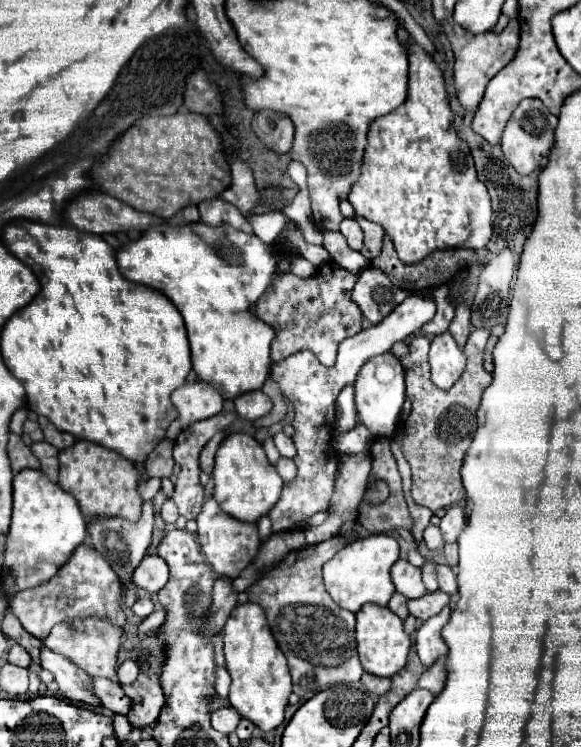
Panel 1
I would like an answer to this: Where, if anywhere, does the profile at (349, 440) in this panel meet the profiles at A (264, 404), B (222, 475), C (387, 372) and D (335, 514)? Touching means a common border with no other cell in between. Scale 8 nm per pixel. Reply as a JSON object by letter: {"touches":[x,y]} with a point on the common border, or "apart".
{"A":"apart","B":"apart","C":{"touches":[368,429]},"D":{"touches":[354,453]}}

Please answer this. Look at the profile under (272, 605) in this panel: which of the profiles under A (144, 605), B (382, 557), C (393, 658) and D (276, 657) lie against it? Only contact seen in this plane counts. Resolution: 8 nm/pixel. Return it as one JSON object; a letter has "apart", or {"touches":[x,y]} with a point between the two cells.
{"A":"apart","B":{"touches":[325,586]},"C":{"touches":[356,644]},"D":{"touches":[275,641]}}

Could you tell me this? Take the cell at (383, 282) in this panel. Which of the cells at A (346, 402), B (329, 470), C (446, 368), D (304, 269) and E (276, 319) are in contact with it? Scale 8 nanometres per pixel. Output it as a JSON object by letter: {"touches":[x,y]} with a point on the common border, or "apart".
{"A":"apart","B":{"touches":[392,311]},"C":"apart","D":"apart","E":{"touches":[353,299]}}

